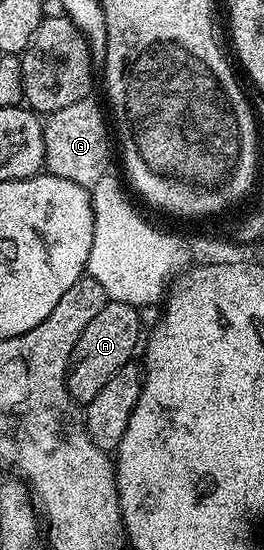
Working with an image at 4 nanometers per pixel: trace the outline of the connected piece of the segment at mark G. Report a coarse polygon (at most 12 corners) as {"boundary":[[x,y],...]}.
{"boundary":[[89,96],[43,119],[47,173],[89,188],[110,126]]}

